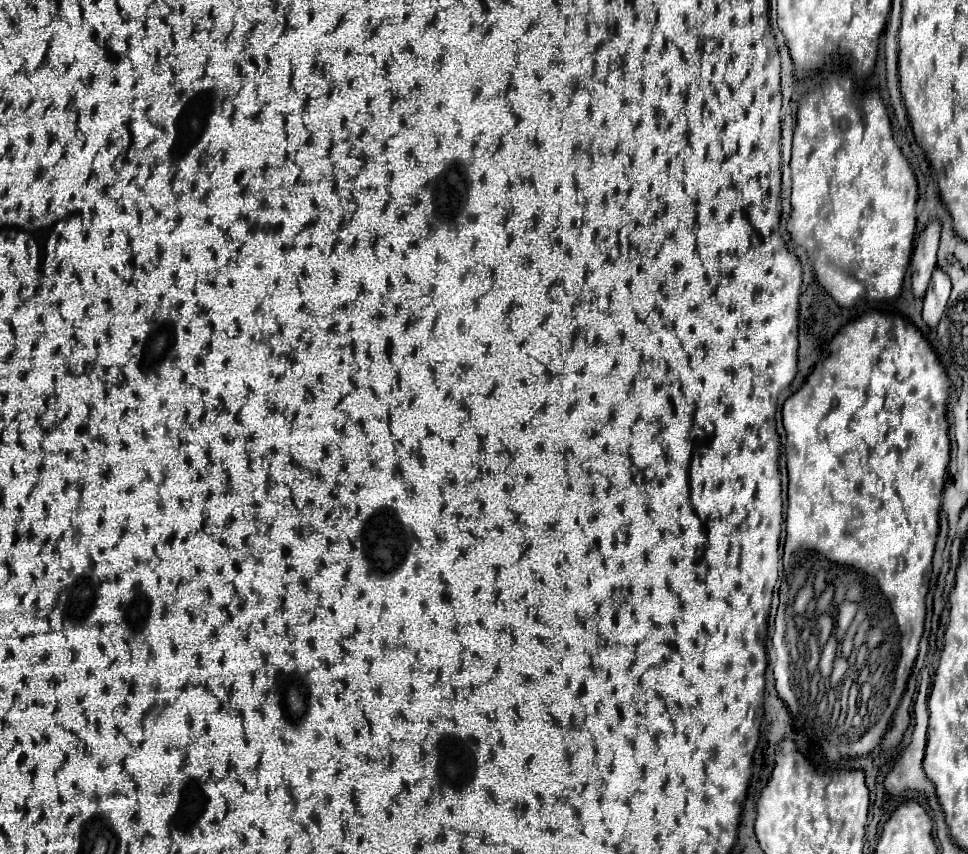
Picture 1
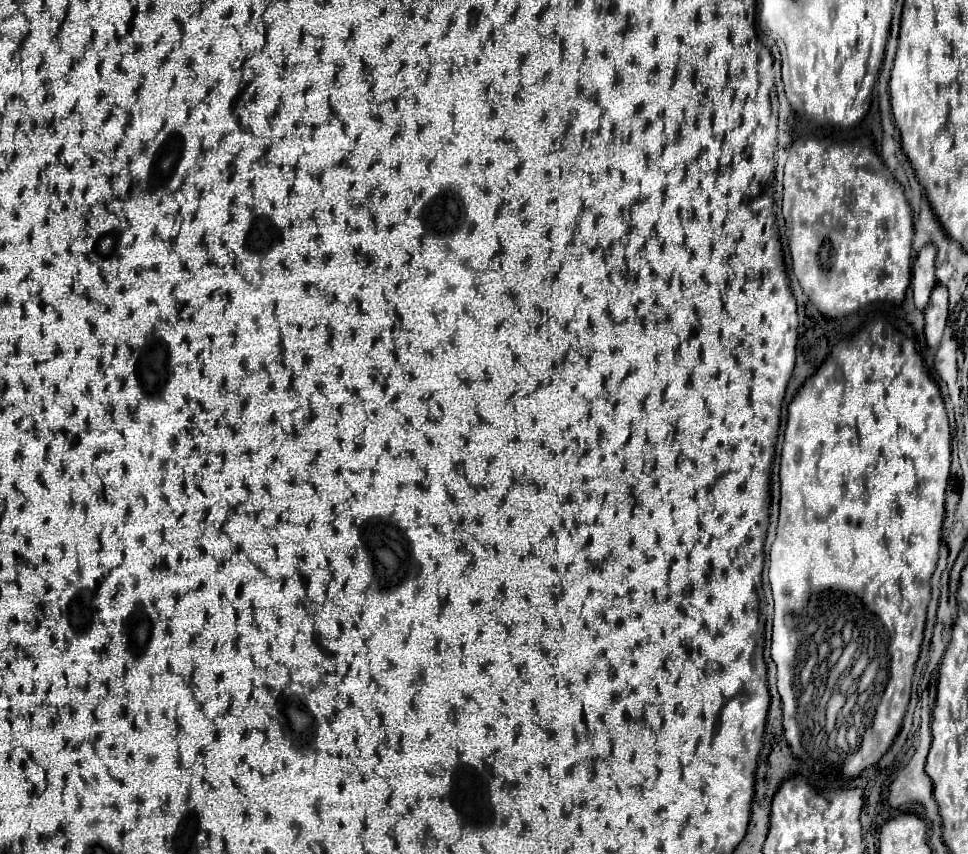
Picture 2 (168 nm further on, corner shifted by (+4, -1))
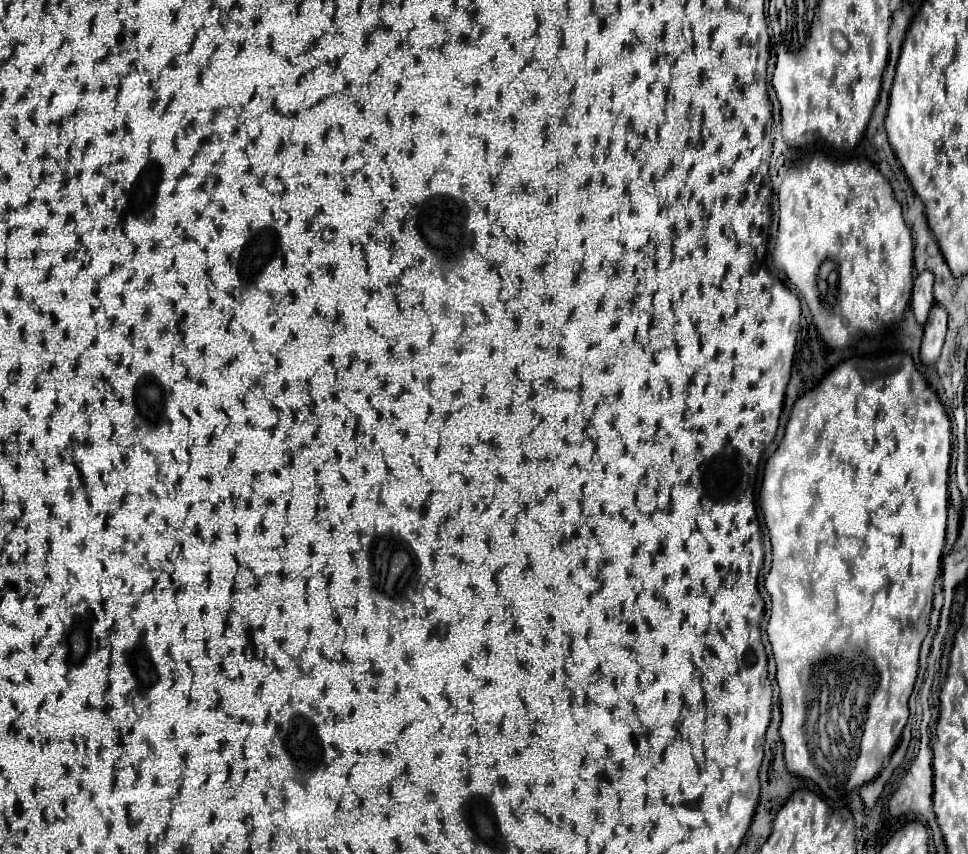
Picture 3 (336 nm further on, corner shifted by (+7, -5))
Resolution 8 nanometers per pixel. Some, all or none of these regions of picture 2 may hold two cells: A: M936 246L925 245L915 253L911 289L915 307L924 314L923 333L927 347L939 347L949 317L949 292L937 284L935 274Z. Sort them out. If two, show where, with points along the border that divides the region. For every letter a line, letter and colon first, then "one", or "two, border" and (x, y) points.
A: two, border (937, 284), (931, 290), (923, 312)

